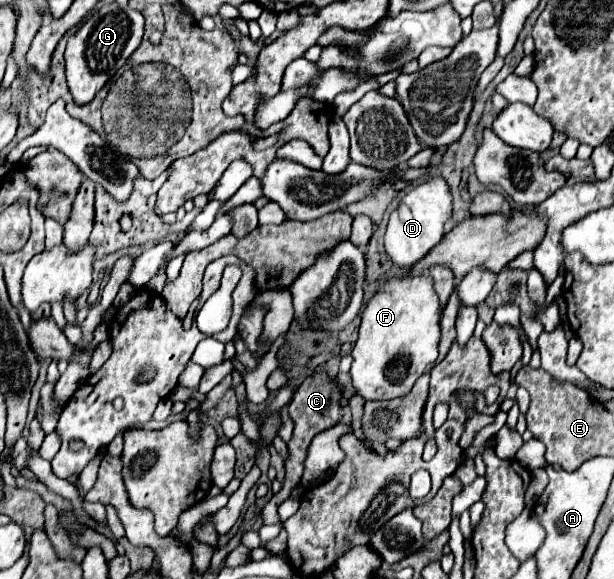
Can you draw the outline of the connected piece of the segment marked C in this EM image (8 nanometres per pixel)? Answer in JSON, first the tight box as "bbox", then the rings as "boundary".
{"bbox":[241,371,342,553],"boundary":[[[320,371],[312,373],[310,377],[306,377],[306,379],[304,379],[304,383],[296,389],[296,393],[294,393],[294,397],[292,397],[292,401],[290,401],[290,405],[288,405],[290,419],[294,419],[296,427],[294,427],[294,437],[292,437],[292,441],[288,443],[290,457],[288,457],[288,461],[286,461],[286,479],[284,479],[282,489],[280,489],[280,491],[278,491],[270,501],[268,501],[261,512],[264,523],[280,524],[280,534],[276,539],[273,539],[270,543],[264,546],[261,544],[258,531],[249,531],[242,537],[241,541],[241,543],[248,549],[252,550],[256,547],[264,547],[273,553],[279,553],[286,550],[287,532],[283,527],[283,523],[279,519],[277,512],[278,507],[284,499],[288,499],[290,489],[292,489],[296,483],[300,483],[300,477],[302,477],[302,471],[304,471],[302,461],[304,461],[304,457],[306,457],[306,449],[308,449],[308,445],[310,445],[312,437],[314,437],[314,435],[318,435],[320,431],[326,431],[326,429],[334,427],[334,425],[338,423],[338,419],[340,419],[340,415],[342,415],[342,411],[340,411],[340,401],[338,401],[338,399],[340,399],[340,387],[338,387],[332,379],[328,379],[328,375],[326,375],[326,373],[320,373]]]}

